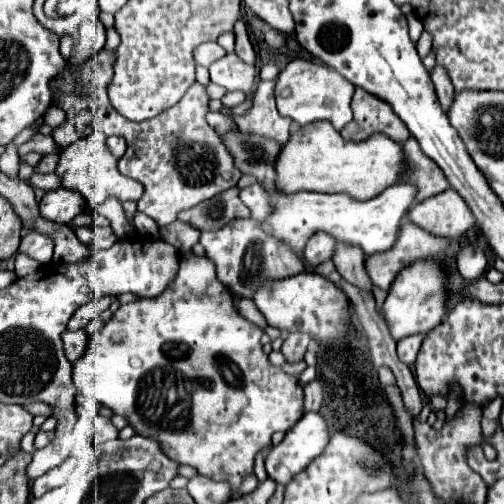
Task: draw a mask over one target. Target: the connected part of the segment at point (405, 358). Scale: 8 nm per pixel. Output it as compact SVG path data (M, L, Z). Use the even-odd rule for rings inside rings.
M422 334L408 336L408 338L400 340L400 342L398 342L398 358L400 358L404 364L412 366L412 364L416 362L416 356L418 356L418 350L420 350L420 346L422 346L422 340L424 340Z

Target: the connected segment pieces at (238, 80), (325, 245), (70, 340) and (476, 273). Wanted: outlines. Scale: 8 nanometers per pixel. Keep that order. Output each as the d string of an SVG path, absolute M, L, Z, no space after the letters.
M234 52L212 62L210 66L210 82L220 84L226 90L242 90L244 94L252 94L254 78L256 68L244 64Z
M316 232L306 244L304 262L314 268L314 266L322 264L324 260L330 260L334 250L336 250L336 240L324 232Z
M64 330L62 332L62 344L64 344L64 352L66 358L70 362L78 360L82 356L82 352L86 350L86 342L88 342L88 334L86 330Z
M466 246L458 254L458 272L464 280L472 282L484 276L486 272L486 256L478 246Z

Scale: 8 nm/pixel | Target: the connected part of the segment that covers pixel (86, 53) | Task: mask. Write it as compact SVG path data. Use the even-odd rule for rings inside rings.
M94 18L86 24L82 24L78 28L78 42L74 46L74 58L76 64L84 62L86 58L90 58L92 54L96 54L100 48L104 48L106 44L106 28L102 24L100 18Z

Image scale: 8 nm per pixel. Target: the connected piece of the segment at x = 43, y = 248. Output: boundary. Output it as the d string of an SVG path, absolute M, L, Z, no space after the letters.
M30 232L20 242L20 252L38 260L40 264L46 264L53 259L52 250L54 250L52 238L48 234L42 234L42 232Z

